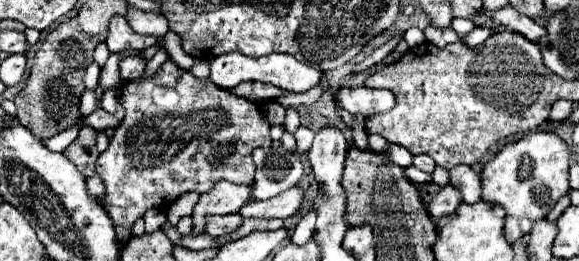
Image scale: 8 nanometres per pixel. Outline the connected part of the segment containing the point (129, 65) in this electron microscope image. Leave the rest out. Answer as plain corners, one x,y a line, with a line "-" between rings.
126,56
120,62
120,75
123,80
132,80
143,75
145,61
138,56

